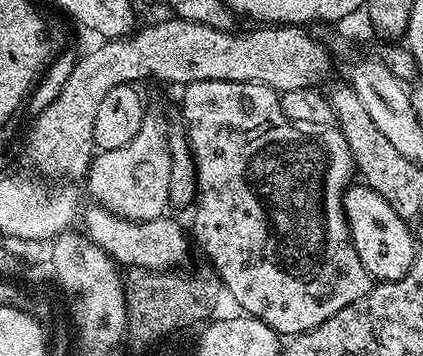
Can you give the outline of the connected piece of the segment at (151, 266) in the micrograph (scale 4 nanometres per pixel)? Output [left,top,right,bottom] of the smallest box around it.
[84,205,190,271]

